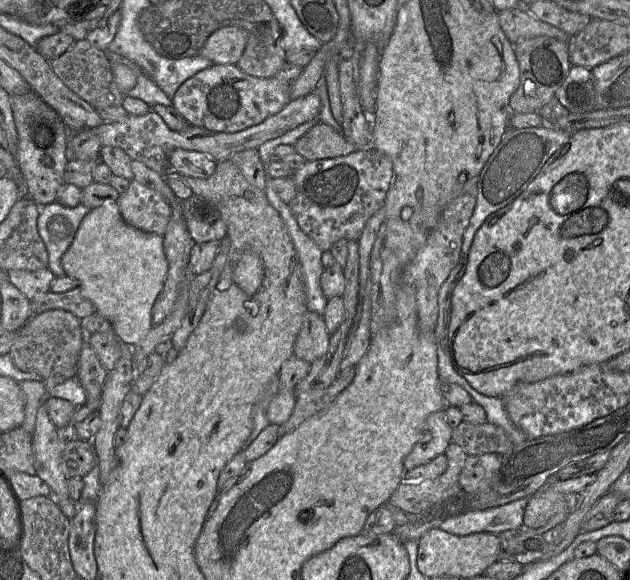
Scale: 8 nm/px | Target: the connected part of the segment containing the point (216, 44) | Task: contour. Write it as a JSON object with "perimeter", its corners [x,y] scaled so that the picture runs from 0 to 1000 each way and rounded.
{"perimeter":[[[357,45],[338,55],[316,95],[340,112],[375,112],[392,76],[392,57],[376,45]]]}

